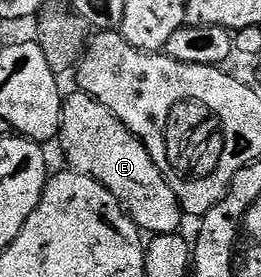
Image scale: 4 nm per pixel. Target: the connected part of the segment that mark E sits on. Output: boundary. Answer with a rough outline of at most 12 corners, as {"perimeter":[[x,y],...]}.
{"perimeter":[[86,94],[64,99],[67,166],[141,232],[186,216],[142,141]]}

